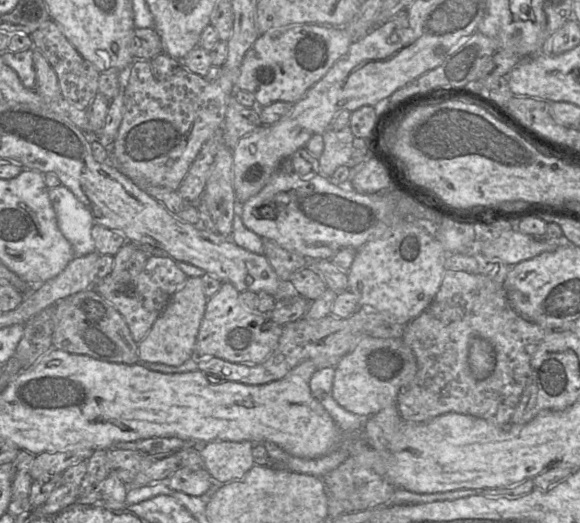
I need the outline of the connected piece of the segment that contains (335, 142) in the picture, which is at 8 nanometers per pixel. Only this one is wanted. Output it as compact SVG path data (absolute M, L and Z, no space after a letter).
M348 126L336 131L328 128L323 134L324 149L318 158L322 175L330 177L342 165L347 165L352 152L354 136Z

